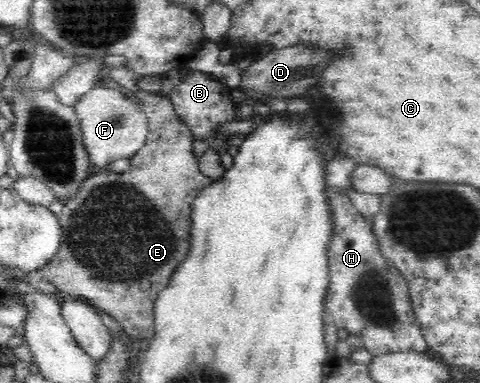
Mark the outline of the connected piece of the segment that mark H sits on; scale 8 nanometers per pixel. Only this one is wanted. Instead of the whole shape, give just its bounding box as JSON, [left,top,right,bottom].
[325,188,428,356]

